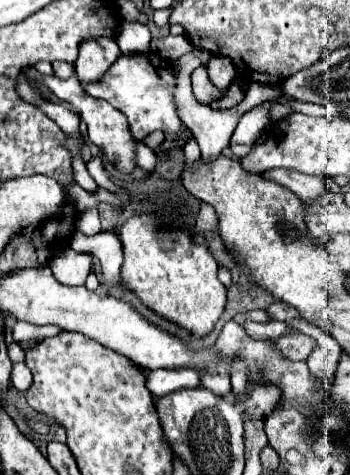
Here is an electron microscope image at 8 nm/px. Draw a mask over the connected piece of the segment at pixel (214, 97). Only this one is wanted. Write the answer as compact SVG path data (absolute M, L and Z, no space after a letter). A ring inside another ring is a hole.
M198 67L194 73L192 73L192 87L194 87L194 95L200 103L212 103L212 101L218 101L226 95L226 89L220 89L216 87L210 79L208 79L208 73L206 73L206 67Z

